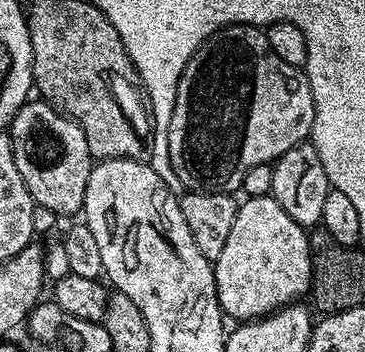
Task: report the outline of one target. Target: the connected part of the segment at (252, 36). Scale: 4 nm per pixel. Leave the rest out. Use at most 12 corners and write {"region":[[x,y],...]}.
{"region":[[259,27],[190,57],[168,124],[179,187],[233,195],[307,141],[305,73]]}

